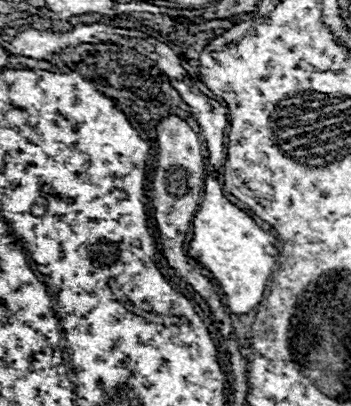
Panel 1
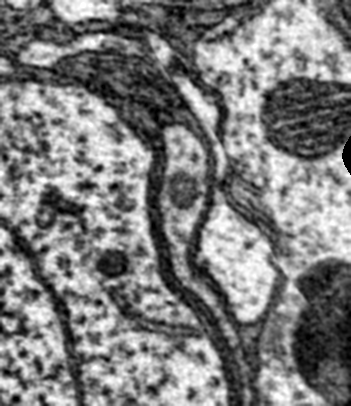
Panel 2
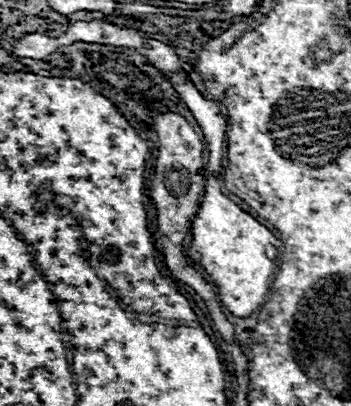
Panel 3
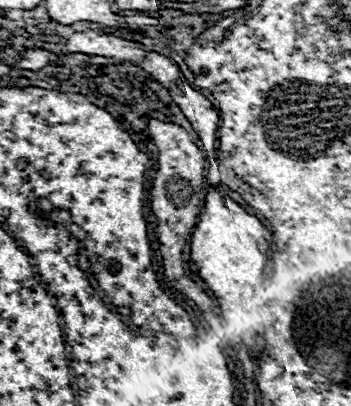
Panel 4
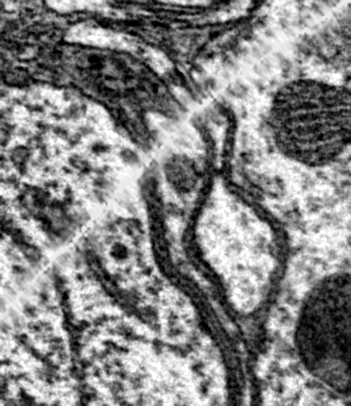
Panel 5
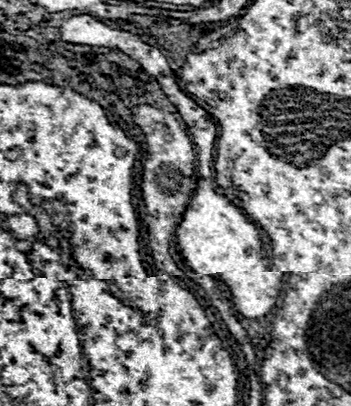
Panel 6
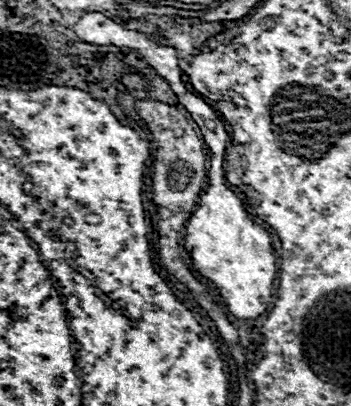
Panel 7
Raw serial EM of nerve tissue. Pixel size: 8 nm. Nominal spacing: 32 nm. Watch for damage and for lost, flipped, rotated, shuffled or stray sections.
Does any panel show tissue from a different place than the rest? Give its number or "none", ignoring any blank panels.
none

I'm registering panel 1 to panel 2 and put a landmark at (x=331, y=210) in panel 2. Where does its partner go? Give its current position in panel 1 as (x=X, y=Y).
(x=337, y=219)

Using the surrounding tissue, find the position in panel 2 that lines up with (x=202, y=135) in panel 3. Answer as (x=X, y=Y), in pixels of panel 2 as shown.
(x=208, y=144)

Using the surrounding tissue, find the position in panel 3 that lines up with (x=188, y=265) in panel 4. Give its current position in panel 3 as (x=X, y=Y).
(x=188, y=253)

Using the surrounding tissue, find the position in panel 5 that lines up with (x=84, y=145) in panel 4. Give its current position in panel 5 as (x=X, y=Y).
(x=80, y=137)

